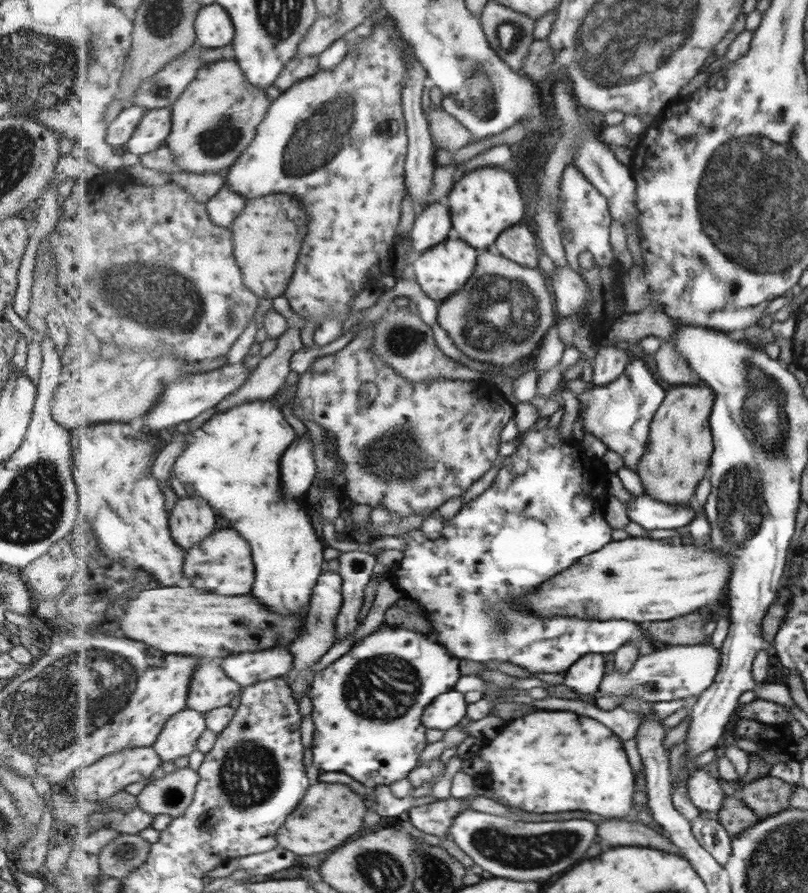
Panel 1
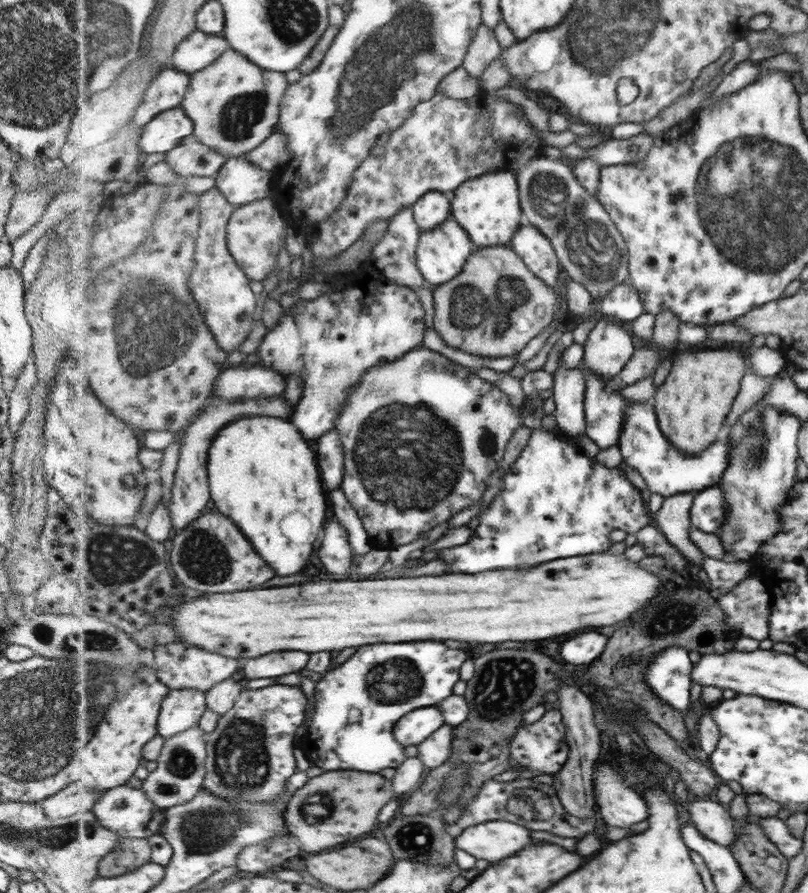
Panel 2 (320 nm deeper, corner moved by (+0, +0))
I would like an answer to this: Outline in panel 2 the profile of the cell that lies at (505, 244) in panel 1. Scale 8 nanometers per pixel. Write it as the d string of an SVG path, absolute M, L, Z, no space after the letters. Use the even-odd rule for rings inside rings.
M531 224L515 233L509 244L524 260L526 266L549 287L554 287L563 270L551 240Z

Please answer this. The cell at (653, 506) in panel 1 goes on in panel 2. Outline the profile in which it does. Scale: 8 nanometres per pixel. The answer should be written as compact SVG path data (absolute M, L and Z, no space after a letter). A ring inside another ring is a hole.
M713 486L696 492L692 506L692 521L697 530L719 534L728 520L729 512L721 487Z

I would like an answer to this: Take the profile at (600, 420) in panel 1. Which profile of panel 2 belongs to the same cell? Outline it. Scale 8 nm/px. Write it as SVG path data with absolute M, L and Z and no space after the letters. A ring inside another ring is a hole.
M653 398L643 404L629 401L619 446L625 462L641 474L647 488L663 497L700 492L717 486L730 465L730 452L732 451L732 442L725 434L701 454L688 455L679 450L661 430Z

